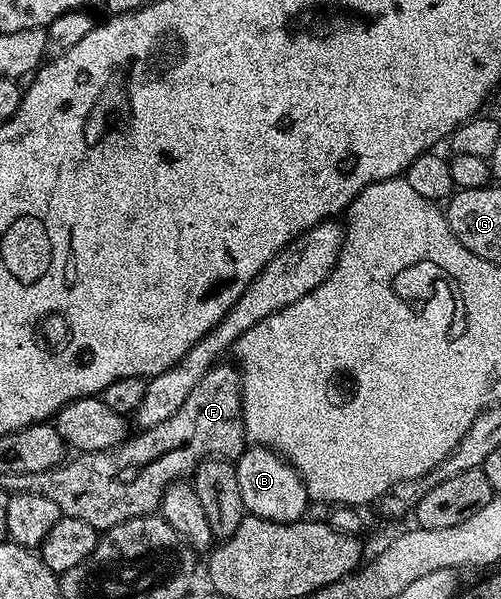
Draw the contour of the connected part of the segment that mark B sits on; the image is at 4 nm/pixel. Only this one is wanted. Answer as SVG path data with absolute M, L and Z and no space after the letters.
M261 445L247 446L236 461L236 481L240 481L240 497L244 497L247 512L277 523L297 523L303 518L312 500L306 492L306 482L298 470L277 451Z

